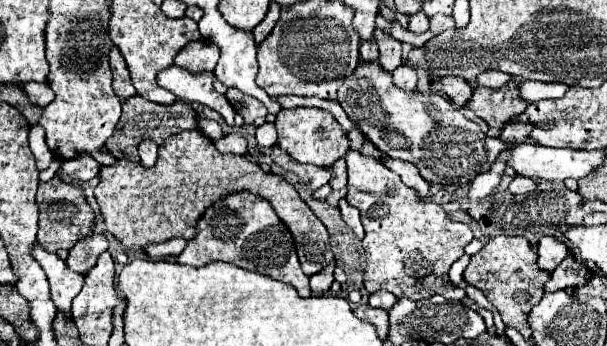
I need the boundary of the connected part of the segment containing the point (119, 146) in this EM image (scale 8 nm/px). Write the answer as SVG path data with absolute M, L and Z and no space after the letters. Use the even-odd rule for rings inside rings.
M133 96L131 100L127 98L123 102L123 116L119 120L119 126L115 128L115 134L105 142L105 146L107 146L109 154L115 158L127 158L131 162L139 162L139 154L137 154L139 142L149 140L149 138L153 138L155 142L163 142L165 138L169 138L173 134L179 134L183 130L195 130L195 128L199 128L199 116L189 104L179 100L175 104L163 106L163 104L147 102L141 96Z

